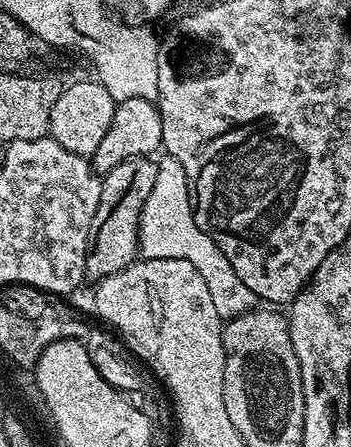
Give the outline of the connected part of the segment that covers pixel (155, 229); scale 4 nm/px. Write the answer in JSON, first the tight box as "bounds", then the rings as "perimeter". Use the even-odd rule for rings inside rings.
{"bounds":[138,156,256,320],"perimeter":[[[168,156],[161,158],[157,162],[153,190],[140,212],[138,253],[143,258],[189,260],[189,264],[201,272],[201,280],[205,280],[209,296],[213,296],[213,308],[217,308],[219,317],[224,320],[241,316],[246,310],[256,309],[255,294],[245,288],[241,276],[233,272],[233,264],[225,260],[221,248],[217,248],[217,244],[213,244],[210,236],[201,232],[197,224],[193,209],[193,186],[189,181],[187,166]]]}

